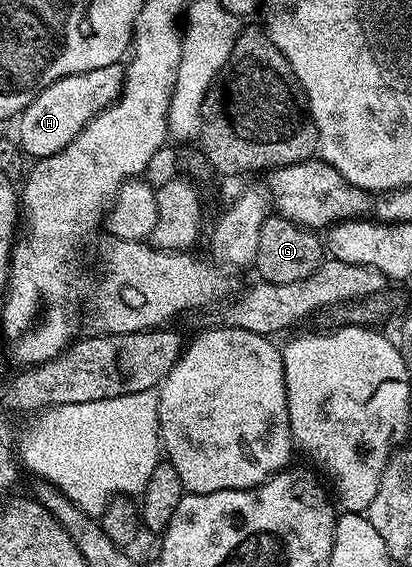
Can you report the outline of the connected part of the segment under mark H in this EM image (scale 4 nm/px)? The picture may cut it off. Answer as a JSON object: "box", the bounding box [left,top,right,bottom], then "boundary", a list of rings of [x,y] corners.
{"box":[17,62,124,160],"boundary":[[[118,62],[53,81],[53,85],[46,87],[21,112],[17,142],[22,147],[23,154],[40,160],[65,149],[65,145],[69,145],[69,141],[73,141],[73,137],[77,137],[77,133],[87,127],[87,123],[96,119],[122,95],[124,74],[124,64]]]}

